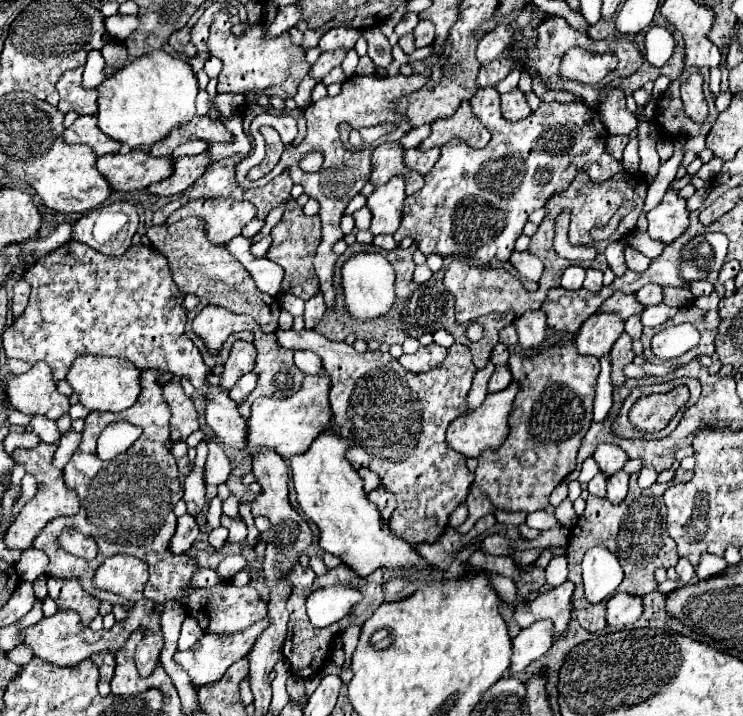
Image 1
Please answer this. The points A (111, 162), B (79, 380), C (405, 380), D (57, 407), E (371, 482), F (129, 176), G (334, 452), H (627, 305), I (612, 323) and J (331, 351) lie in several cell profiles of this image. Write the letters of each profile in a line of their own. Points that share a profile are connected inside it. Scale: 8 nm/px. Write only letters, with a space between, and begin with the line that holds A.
A F
B
C J
D
E
G
H
I

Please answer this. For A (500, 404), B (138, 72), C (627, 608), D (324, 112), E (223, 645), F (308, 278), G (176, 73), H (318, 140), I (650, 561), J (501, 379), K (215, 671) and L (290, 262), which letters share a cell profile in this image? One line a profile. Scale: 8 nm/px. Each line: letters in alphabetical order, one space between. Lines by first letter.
A
B G
C
D H
E K
F L
I
J

